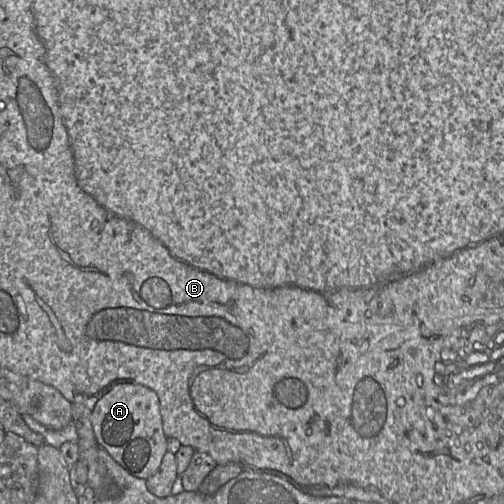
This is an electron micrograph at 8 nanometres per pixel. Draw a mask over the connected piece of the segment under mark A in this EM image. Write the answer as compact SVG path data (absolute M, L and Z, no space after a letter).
M118 384L96 402L90 420L97 443L121 467L145 480L157 472L168 451L168 443L154 390L142 384Z

